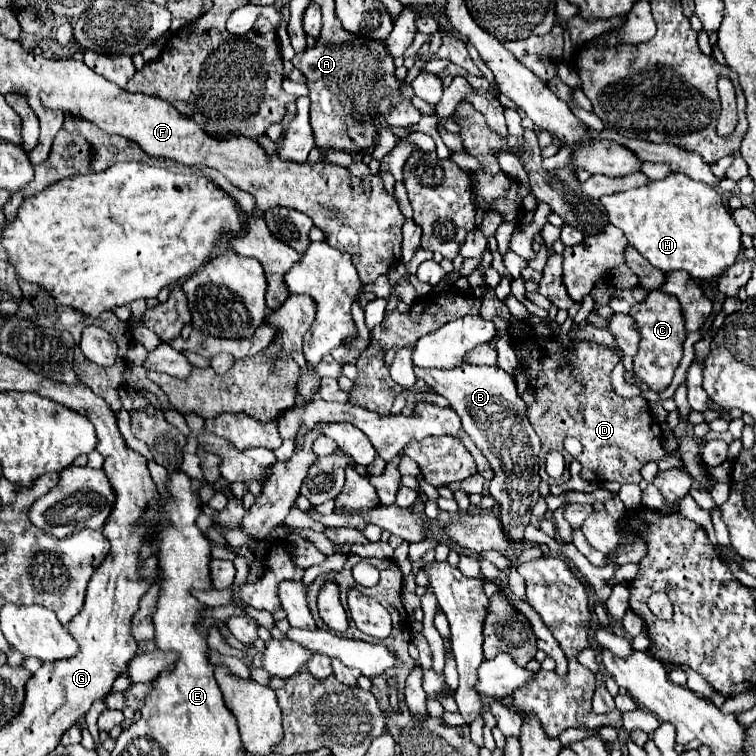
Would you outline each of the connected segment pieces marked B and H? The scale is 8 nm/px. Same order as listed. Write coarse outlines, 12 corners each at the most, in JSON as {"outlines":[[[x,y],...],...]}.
{"outlines":[[[500,367],[414,369],[490,461],[490,495],[524,541],[540,441]],[[684,173],[602,197],[664,273],[712,281],[738,261],[718,191]]]}

